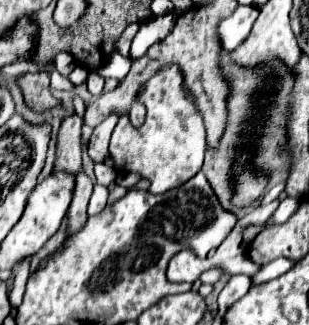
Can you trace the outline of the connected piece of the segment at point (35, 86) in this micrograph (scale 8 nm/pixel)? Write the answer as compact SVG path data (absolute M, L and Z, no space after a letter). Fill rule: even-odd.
M24 72L18 76L20 90L24 94L24 102L34 112L46 112L54 106L60 106L50 94L50 74L48 72Z

